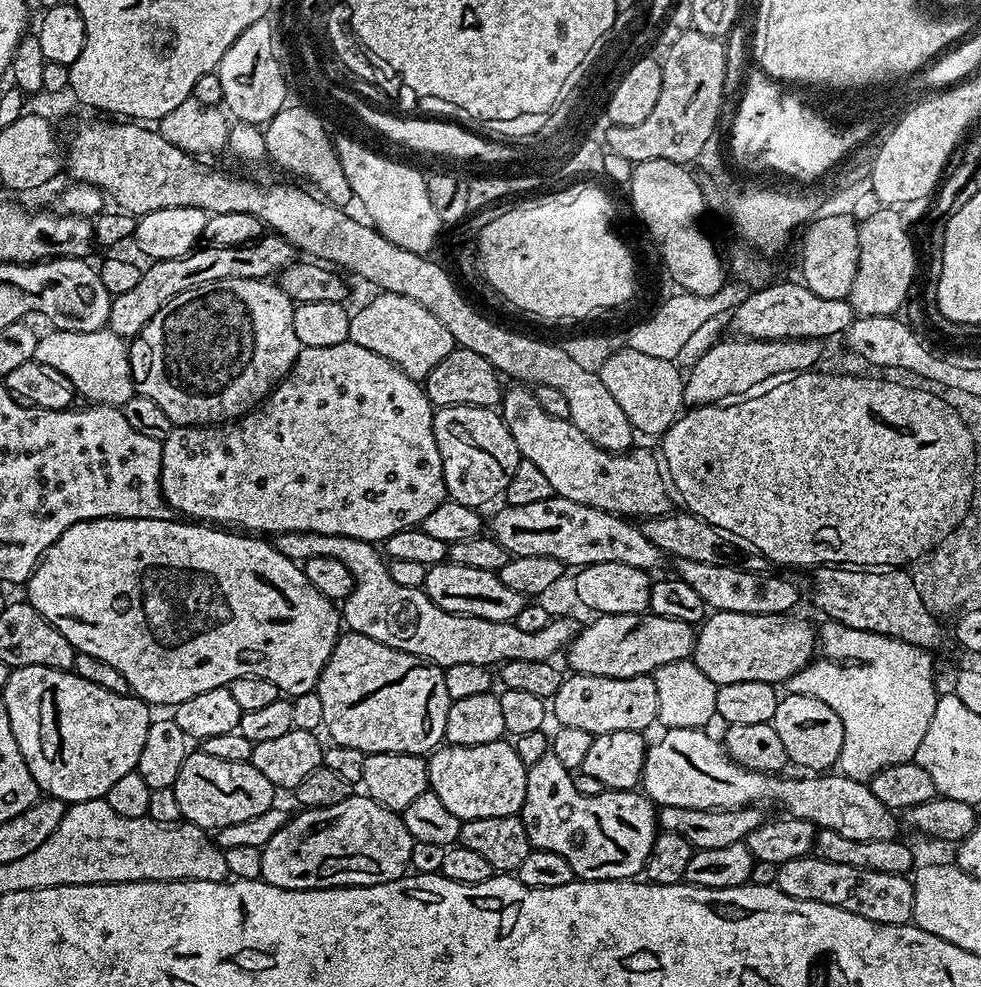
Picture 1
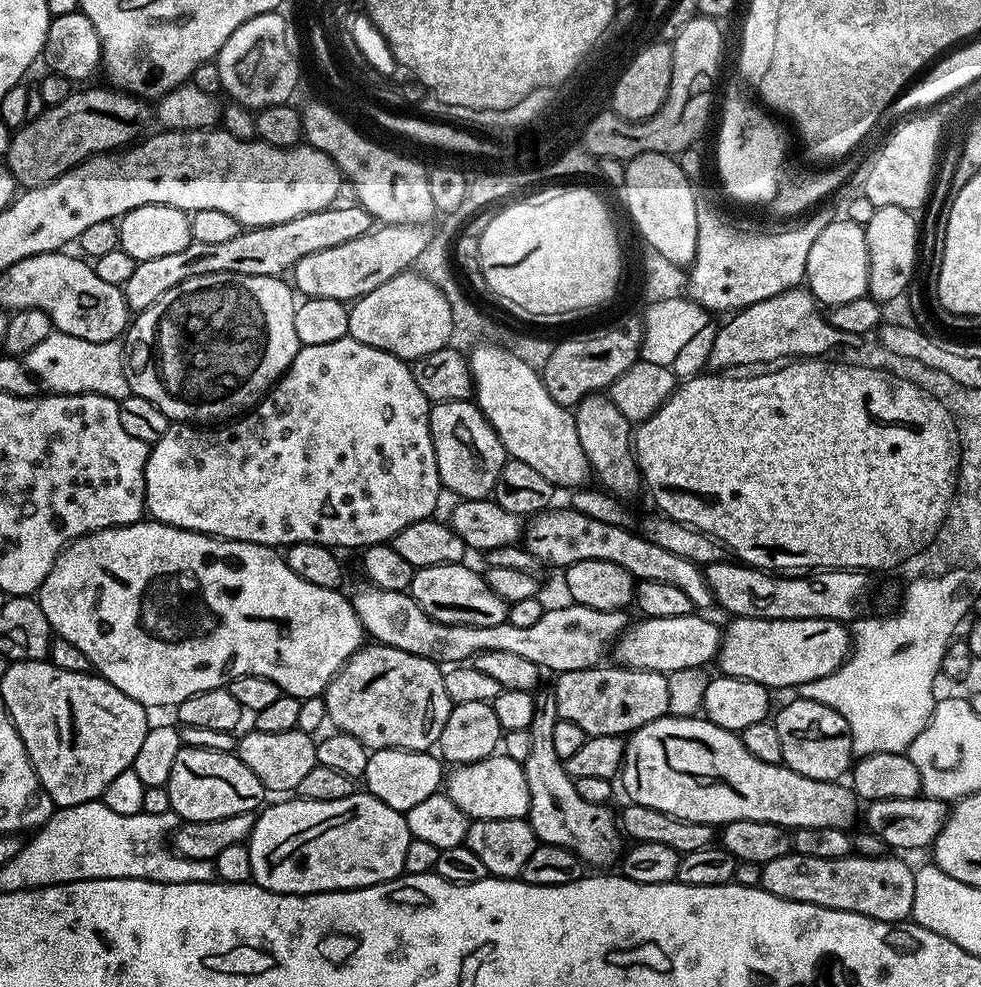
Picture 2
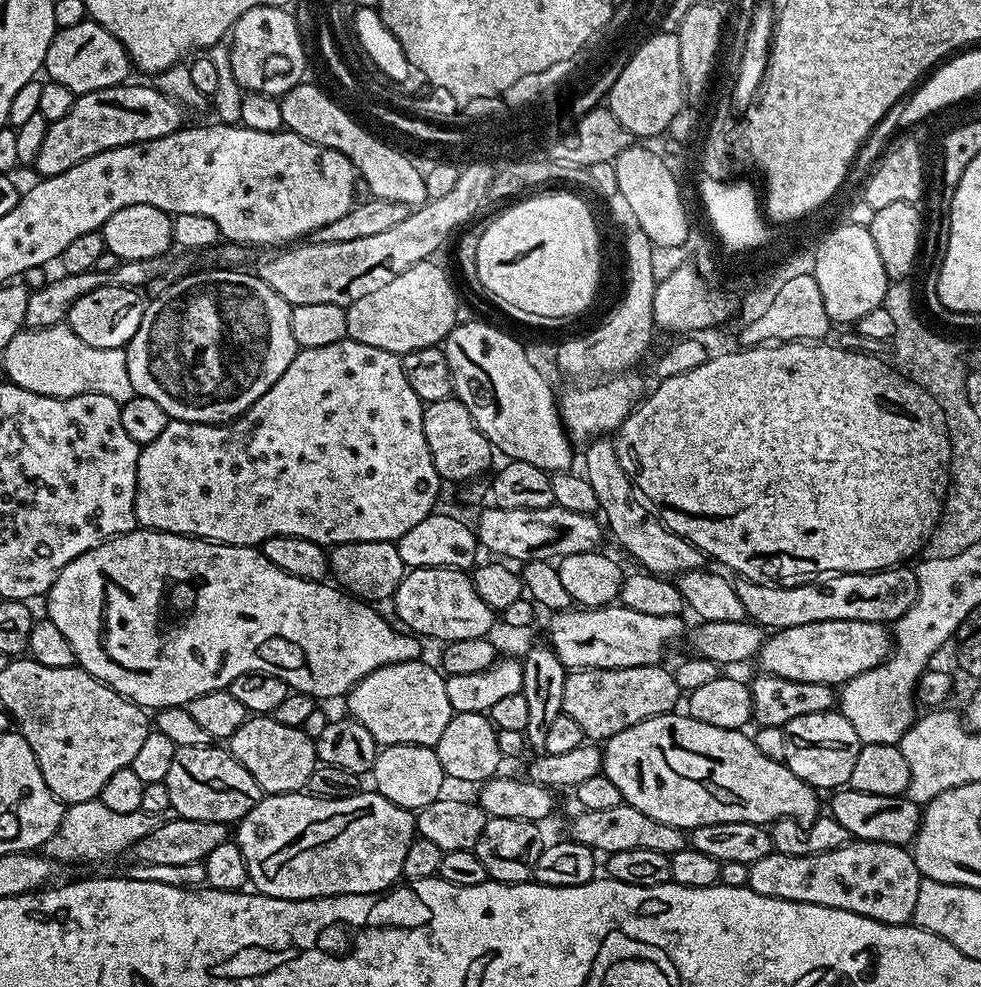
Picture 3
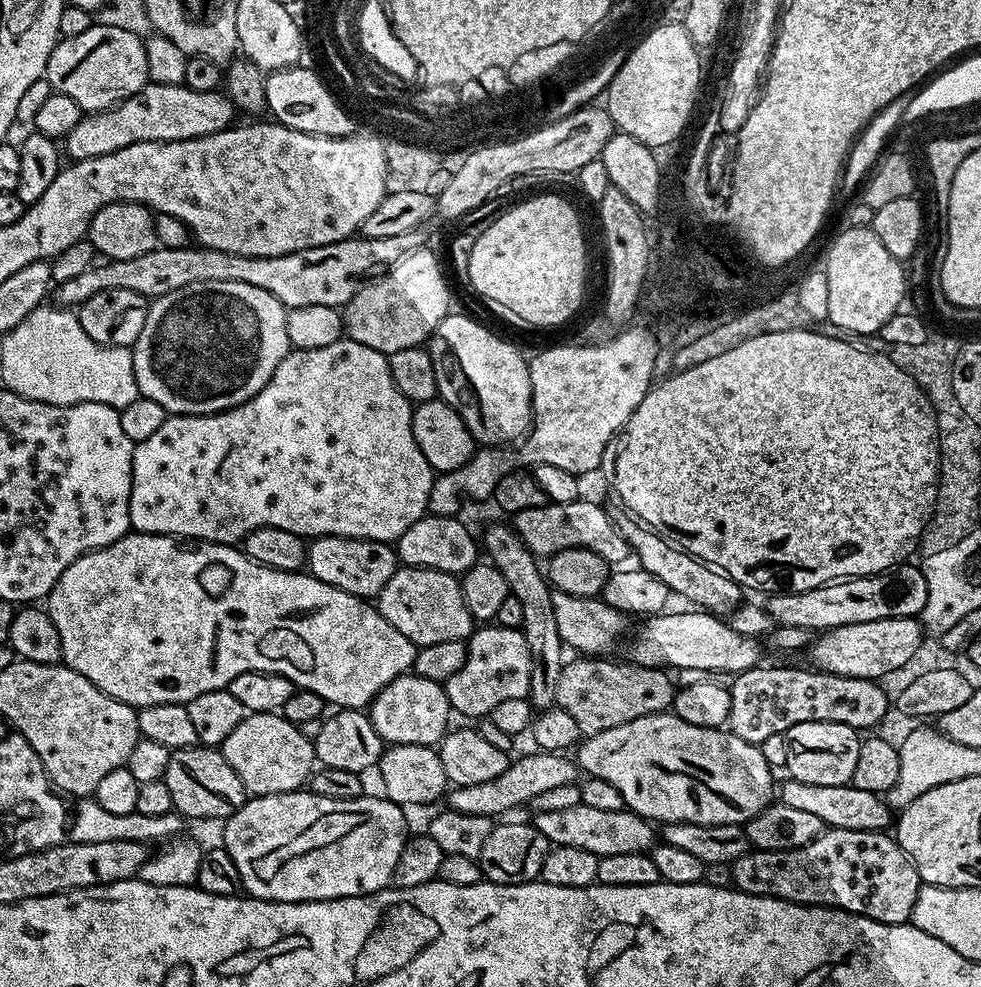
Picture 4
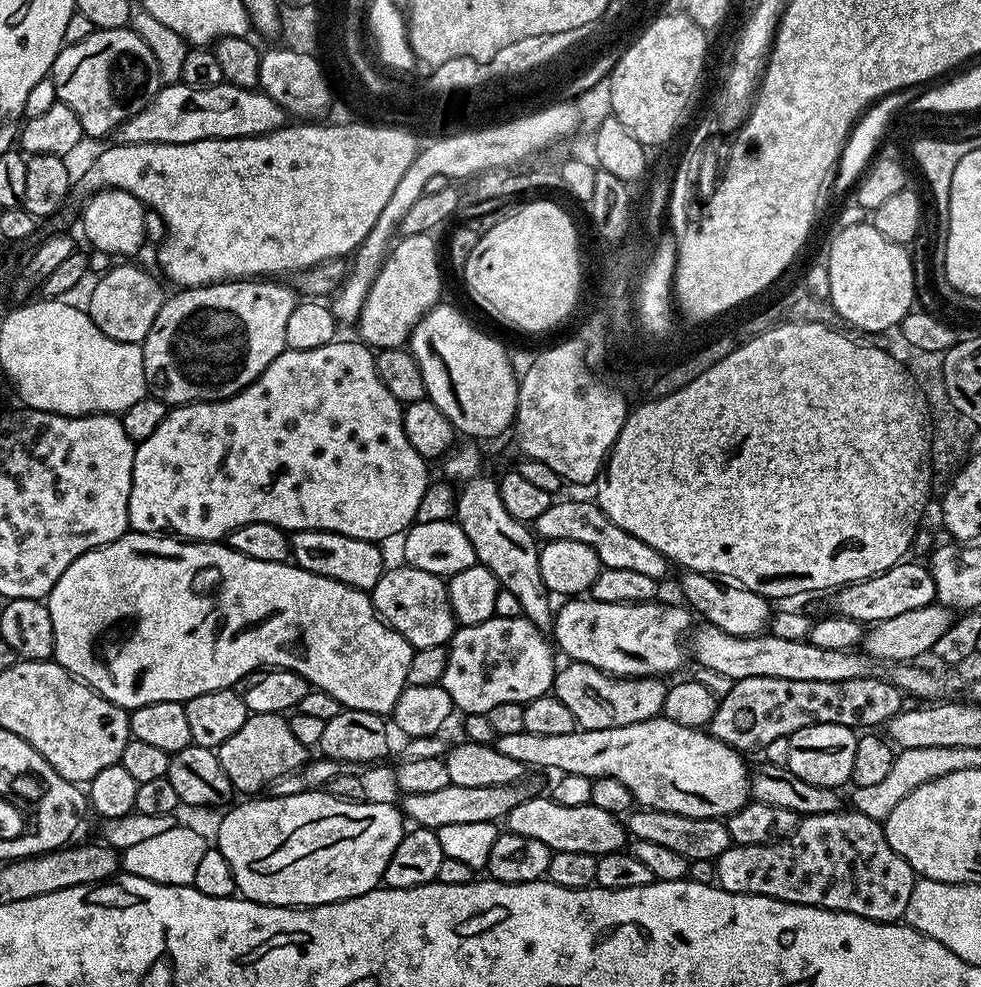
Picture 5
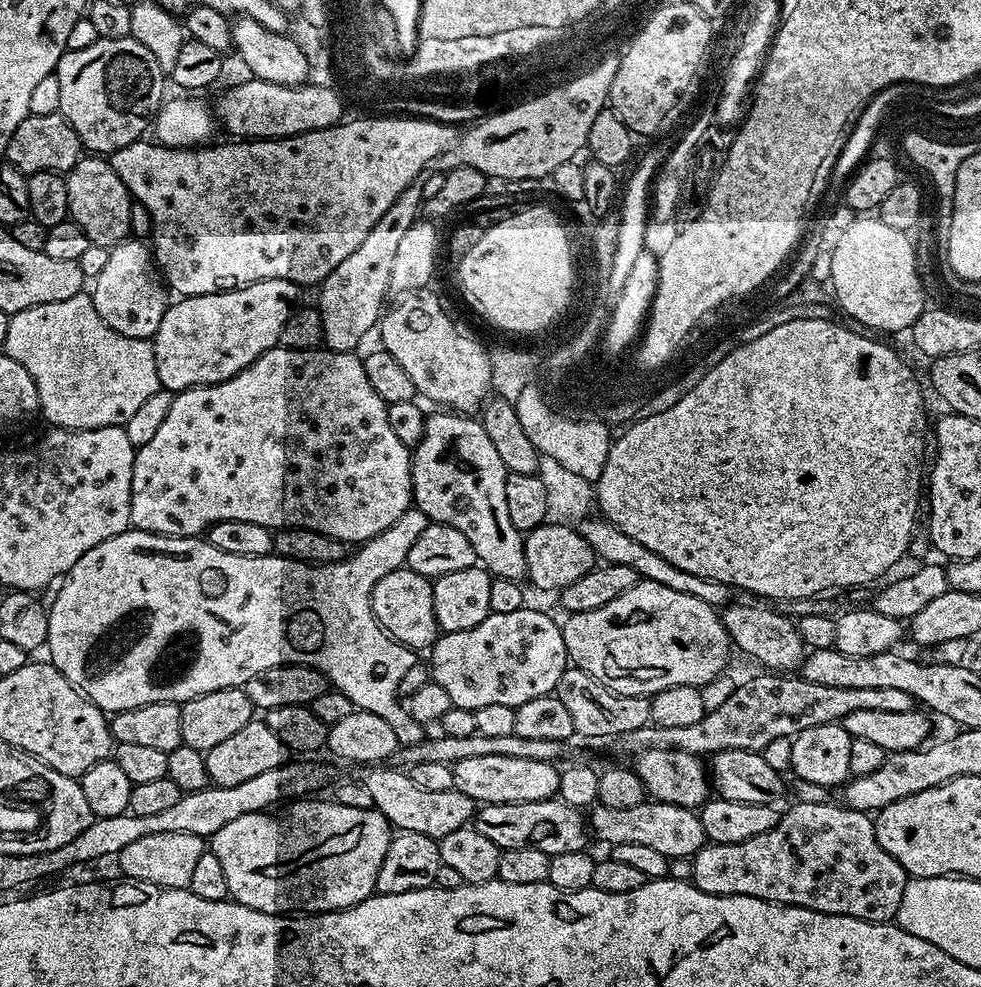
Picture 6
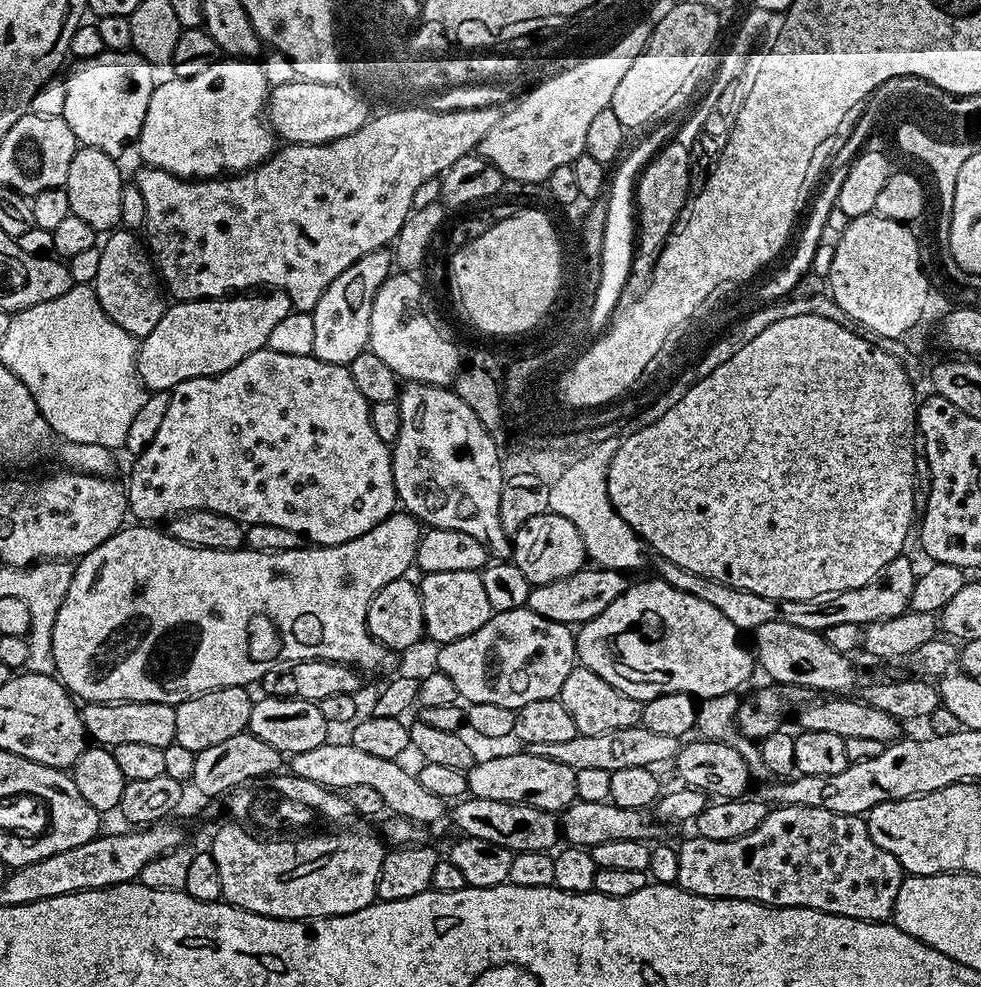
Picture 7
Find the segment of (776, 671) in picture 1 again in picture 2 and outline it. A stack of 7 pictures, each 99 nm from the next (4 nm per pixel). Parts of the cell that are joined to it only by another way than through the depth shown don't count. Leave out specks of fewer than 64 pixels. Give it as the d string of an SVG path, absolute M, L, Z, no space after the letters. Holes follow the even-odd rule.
M738 616L731 623L732 625L725 627L722 632L719 671L725 676L758 682L769 690L796 690L802 684L834 674L847 660L852 646L849 629L839 620L763 620Z

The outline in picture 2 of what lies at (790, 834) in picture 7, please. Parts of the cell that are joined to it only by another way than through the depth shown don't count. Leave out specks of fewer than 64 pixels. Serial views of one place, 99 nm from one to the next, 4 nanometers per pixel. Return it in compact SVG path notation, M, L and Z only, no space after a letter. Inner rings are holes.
M793 850L782 858L774 858L774 862L763 864L760 887L778 898L806 902L839 912L862 914L887 924L899 924L912 915L916 877L913 865L899 858L904 859L896 854L810 858Z

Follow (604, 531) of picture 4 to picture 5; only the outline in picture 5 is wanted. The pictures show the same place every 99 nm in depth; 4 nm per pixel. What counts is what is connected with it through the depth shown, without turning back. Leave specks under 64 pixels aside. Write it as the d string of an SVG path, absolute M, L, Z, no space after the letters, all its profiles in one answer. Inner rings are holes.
M564 500L554 502L541 516L534 521L534 532L541 541L565 540L566 542L582 542L582 546L590 546L594 554L598 554L601 565L614 570L638 570L638 574L647 574L657 582L663 581L663 576L670 569L670 562L654 546L646 546L642 538L634 538L622 526L614 526L610 518L601 510L600 505L588 500Z

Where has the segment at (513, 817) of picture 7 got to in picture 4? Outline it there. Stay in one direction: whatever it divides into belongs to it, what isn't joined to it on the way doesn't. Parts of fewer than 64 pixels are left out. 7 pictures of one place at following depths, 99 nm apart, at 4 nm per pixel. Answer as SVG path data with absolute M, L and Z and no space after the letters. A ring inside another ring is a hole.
M579 804L566 810L546 810L536 812L534 816L536 829L548 839L549 845L578 846L578 850L590 850L595 856L610 854L651 853L658 843L658 832L654 829L653 821L644 819L638 813L625 810L593 810L591 806Z

